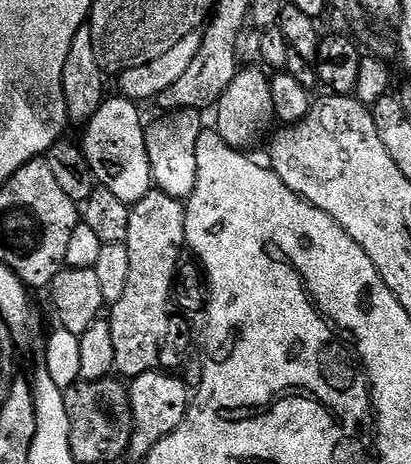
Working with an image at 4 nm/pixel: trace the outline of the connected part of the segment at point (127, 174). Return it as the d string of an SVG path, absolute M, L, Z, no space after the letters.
M122 96L116 98L115 106L106 107L107 118L96 116L86 123L87 135L81 138L81 145L95 173L96 183L109 188L109 192L122 202L134 204L153 189L150 160L146 154L145 121L136 103Z

